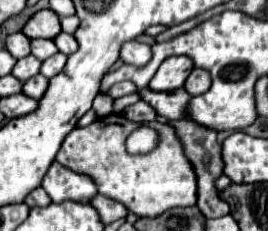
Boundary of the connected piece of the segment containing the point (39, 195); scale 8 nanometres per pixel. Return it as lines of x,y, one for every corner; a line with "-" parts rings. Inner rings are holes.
36,188
36,190
32,190
32,192
26,196
24,202
32,208
32,206
46,206
46,204
50,204
52,200
50,200
50,196
44,192
44,188

